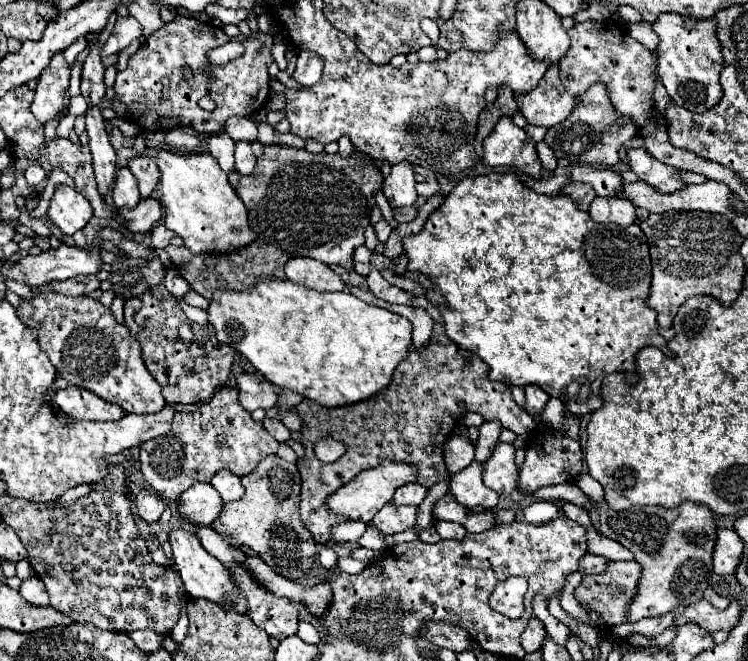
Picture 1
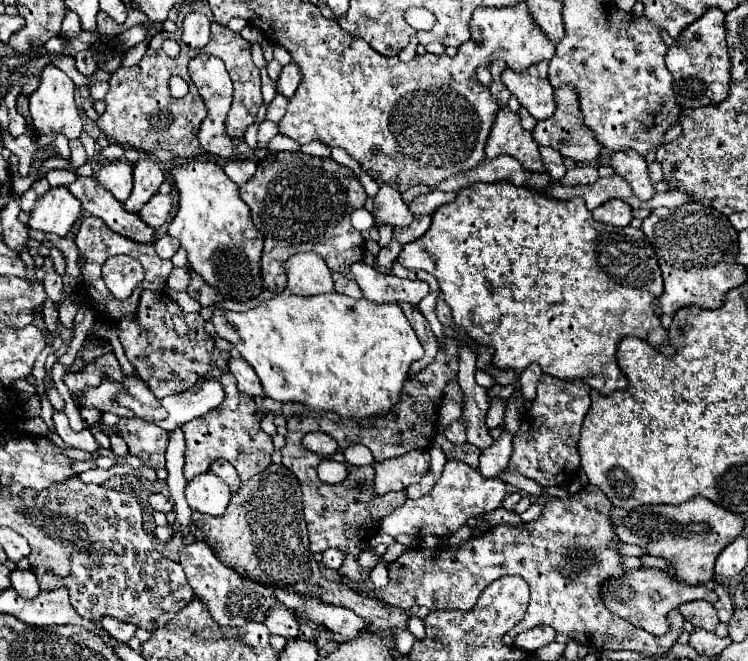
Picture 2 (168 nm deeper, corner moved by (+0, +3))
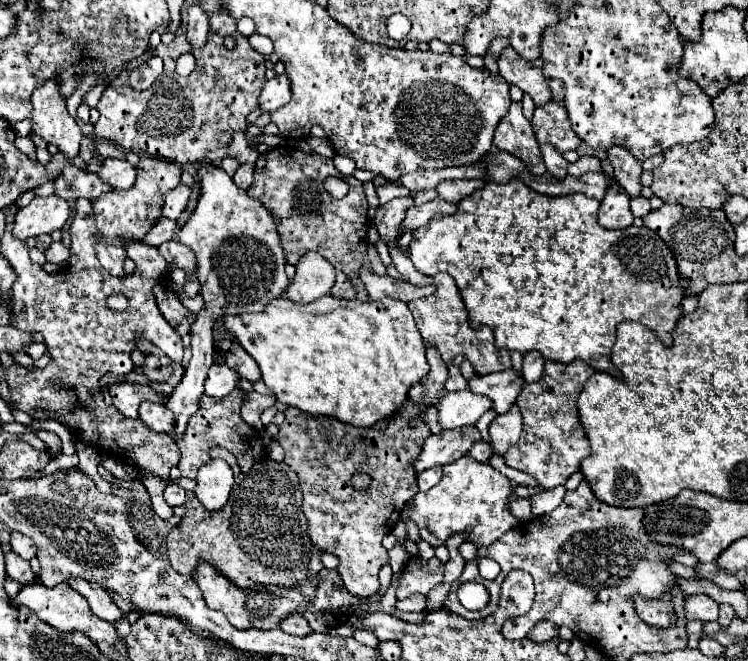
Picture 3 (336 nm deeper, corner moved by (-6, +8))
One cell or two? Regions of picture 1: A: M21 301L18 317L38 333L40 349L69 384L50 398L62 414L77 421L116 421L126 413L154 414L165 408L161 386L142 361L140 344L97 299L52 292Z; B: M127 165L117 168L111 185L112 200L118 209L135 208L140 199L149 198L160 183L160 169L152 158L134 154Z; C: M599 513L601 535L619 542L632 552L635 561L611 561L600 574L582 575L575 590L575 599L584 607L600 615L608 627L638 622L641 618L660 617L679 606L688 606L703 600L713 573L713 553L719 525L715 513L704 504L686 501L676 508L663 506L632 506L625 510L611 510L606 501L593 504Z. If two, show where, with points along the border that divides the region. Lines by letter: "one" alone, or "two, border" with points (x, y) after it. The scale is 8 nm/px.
A: two, border (69, 385), (85, 387), (103, 399), (117, 403), (126, 412)
B: two, border (127, 167), (137, 182), (141, 198)
C: two, border (634, 561), (641, 568), (641, 573), (634, 598), (627, 609), (628, 621)

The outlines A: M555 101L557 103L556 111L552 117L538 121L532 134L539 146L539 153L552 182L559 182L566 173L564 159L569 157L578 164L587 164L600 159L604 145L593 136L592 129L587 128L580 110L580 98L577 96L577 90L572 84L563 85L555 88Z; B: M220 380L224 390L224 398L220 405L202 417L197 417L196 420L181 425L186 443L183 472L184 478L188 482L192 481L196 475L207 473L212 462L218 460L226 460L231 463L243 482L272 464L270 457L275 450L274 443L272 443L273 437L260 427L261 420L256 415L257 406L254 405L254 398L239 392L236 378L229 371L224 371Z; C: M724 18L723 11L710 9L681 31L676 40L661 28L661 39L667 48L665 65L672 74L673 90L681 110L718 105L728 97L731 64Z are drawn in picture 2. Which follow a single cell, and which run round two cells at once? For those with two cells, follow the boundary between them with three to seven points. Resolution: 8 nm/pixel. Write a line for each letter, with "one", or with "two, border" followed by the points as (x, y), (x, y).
A: two, border (539, 146), (551, 146), (562, 158)
B: one
C: one

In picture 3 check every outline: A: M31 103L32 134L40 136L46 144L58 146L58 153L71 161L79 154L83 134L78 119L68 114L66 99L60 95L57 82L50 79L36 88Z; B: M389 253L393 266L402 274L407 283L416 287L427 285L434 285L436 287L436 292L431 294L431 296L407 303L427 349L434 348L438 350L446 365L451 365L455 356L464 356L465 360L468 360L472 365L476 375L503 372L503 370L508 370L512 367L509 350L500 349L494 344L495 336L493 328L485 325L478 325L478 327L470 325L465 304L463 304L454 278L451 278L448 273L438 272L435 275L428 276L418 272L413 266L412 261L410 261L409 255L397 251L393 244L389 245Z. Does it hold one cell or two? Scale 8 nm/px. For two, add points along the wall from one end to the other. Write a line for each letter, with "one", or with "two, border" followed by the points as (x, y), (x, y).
A: one
B: one

